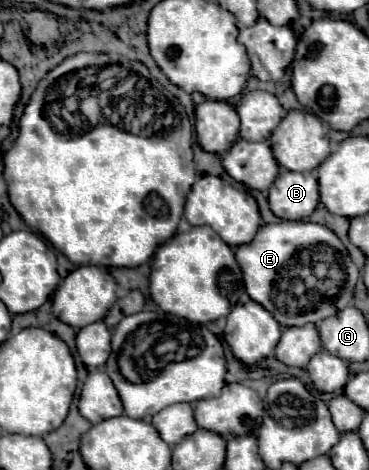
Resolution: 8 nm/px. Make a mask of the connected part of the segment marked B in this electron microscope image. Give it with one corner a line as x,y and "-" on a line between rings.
282,171
270,187
268,201
280,219
306,219
318,205
318,181
312,173

